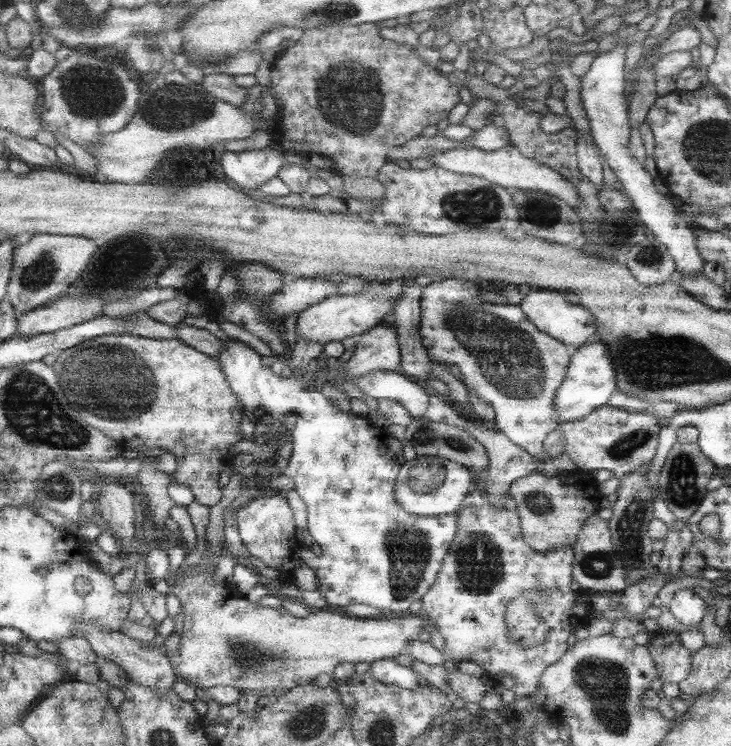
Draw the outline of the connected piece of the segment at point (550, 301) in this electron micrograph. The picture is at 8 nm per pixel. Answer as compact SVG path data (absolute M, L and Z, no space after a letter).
M554 289L532 292L525 295L519 307L537 330L564 344L572 344L575 349L595 340L596 320L592 313L581 304L575 305L568 302L563 292Z

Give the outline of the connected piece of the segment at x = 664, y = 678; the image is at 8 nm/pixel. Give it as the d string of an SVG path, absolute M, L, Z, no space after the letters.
M655 632L647 649L658 668L657 678L663 683L679 684L690 674L693 652L682 645L678 636Z

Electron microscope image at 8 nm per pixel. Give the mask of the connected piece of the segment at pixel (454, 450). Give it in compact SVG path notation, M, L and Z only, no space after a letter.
M423 422L412 440L411 445L418 455L423 453L457 462L466 466L474 476L488 468L489 460L484 446L460 427Z

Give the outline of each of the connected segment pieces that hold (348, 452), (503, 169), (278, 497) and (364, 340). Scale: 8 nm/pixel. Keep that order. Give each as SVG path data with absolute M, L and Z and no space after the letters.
M228 338L224 341L227 348L218 360L224 367L224 372L228 375L228 380L231 382L232 388L235 393L239 395L241 402L244 404L246 418L260 422L264 414L271 414L274 418L286 417L287 414L293 415L295 418L292 421L292 433L294 435L295 446L291 458L284 463L284 473L292 477L296 481L296 490L302 495L302 498L308 503L309 506L309 527L310 532L313 534L315 541L323 549L322 564L316 570L320 576L320 592L330 604L336 606L350 606L350 604L367 604L380 610L393 610L394 612L407 614L414 611L416 604L428 592L428 589L434 584L438 571L441 569L442 561L448 552L450 543L456 536L457 514L447 514L438 516L416 516L404 510L403 506L396 498L395 482L398 480L400 470L404 466L404 456L402 456L402 441L388 436L382 428L374 428L366 416L358 418L352 411L342 410L338 405L332 403L331 398L322 390L317 391L314 388L307 387L302 382L301 376L296 374L290 377L284 377L276 374L271 366L268 367L264 364L262 354L259 354L246 343Z
M512 144L504 146L492 152L484 152L473 146L460 145L449 151L442 151L433 156L428 156L434 161L434 166L445 168L462 174L471 174L476 178L488 180L494 185L502 186L506 191L512 194L516 190L524 190L528 192L542 192L548 196L554 196L562 202L566 202L576 214L578 214L578 204L580 204L580 197L574 190L570 183L566 182L564 177L559 172L548 168L544 163L532 160L530 157L525 157Z
M276 492L262 494L239 508L237 516L241 538L252 556L276 569L283 578L282 582L294 582L298 567L304 564L302 550L306 546L298 539L295 510L288 497Z
M379 324L356 338L355 353L348 361L346 381L355 383L358 375L371 370L398 371L401 350L396 330Z

